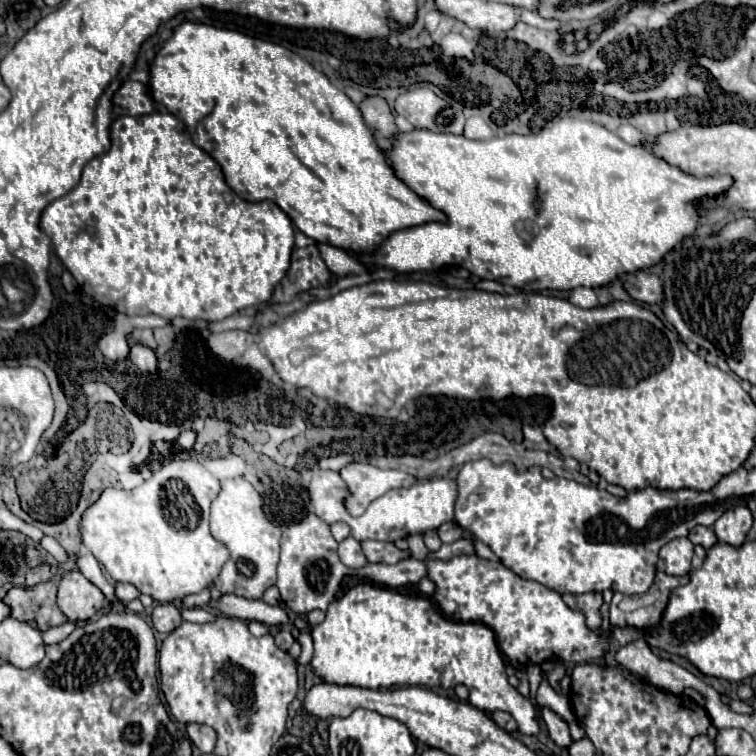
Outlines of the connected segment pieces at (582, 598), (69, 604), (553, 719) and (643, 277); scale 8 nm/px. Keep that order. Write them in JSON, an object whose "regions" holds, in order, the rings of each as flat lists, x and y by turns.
{"regions":[[[592,592,582,595,571,595,566,593,562,596,565,604,573,610,581,610,586,618,587,626,595,630,602,624,600,607,603,603,603,598,601,593]],[[67,572,59,582,57,604,69,622,91,620,103,608,105,596,81,572]],[[543,708,543,720,545,720,545,724,547,724,549,738,551,738,559,748,569,748,571,736,569,736,567,724,565,724,557,714,553,714,553,712,547,710,547,708]],[[635,272,635,284,625,282,627,292,645,304,663,304,665,300,665,292,663,292,663,284,657,276,649,276,645,272]]]}

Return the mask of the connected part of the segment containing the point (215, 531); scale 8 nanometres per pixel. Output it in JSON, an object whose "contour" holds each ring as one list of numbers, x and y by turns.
{"contour":[[243,478,223,480,221,494,211,504,211,534,229,548,229,562,225,562,215,588,221,594,235,594,247,600,261,600,265,590,275,584,279,564,281,528,271,524,263,512,261,494]]}

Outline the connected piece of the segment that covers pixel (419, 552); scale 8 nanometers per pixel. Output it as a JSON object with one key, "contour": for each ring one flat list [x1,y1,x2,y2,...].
{"contour":[[409,536,407,542,409,542,409,552,411,552,411,556,413,556,415,560,425,562,429,550,427,550,427,546,425,546,425,542,423,542,423,536]]}

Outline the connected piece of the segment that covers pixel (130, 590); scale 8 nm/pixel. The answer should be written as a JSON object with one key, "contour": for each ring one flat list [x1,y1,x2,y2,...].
{"contour":[[117,582,117,584,115,584,115,590,117,590,117,596,119,596,123,602,129,602,129,600,133,600,133,598,137,598,137,596,139,596,137,588,135,588,135,586,131,586,131,584]]}

